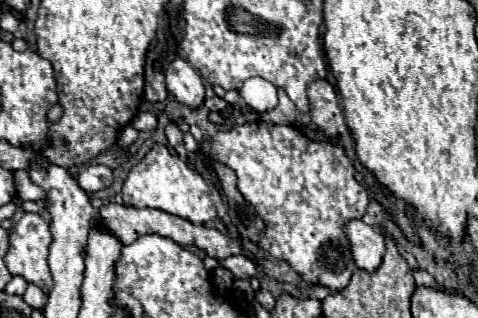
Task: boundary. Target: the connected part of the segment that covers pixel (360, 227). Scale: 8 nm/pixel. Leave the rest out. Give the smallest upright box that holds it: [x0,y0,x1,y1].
[346,220,386,272]

